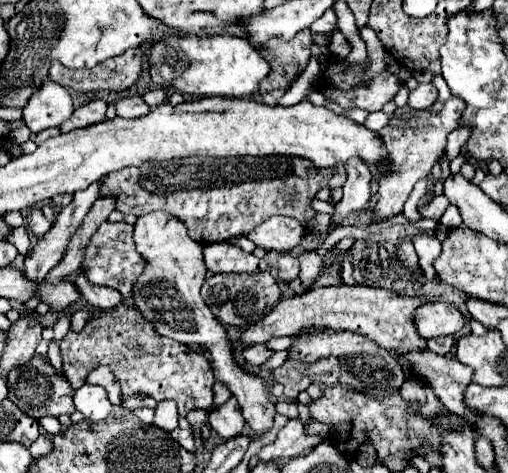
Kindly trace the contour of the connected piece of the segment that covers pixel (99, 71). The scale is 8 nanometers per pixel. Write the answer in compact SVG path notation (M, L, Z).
M138 48L126 50L116 58L108 58L94 66L92 70L68 70L60 62L52 62L50 80L64 88L74 88L80 92L90 90L126 90L130 88L142 70L144 54Z

